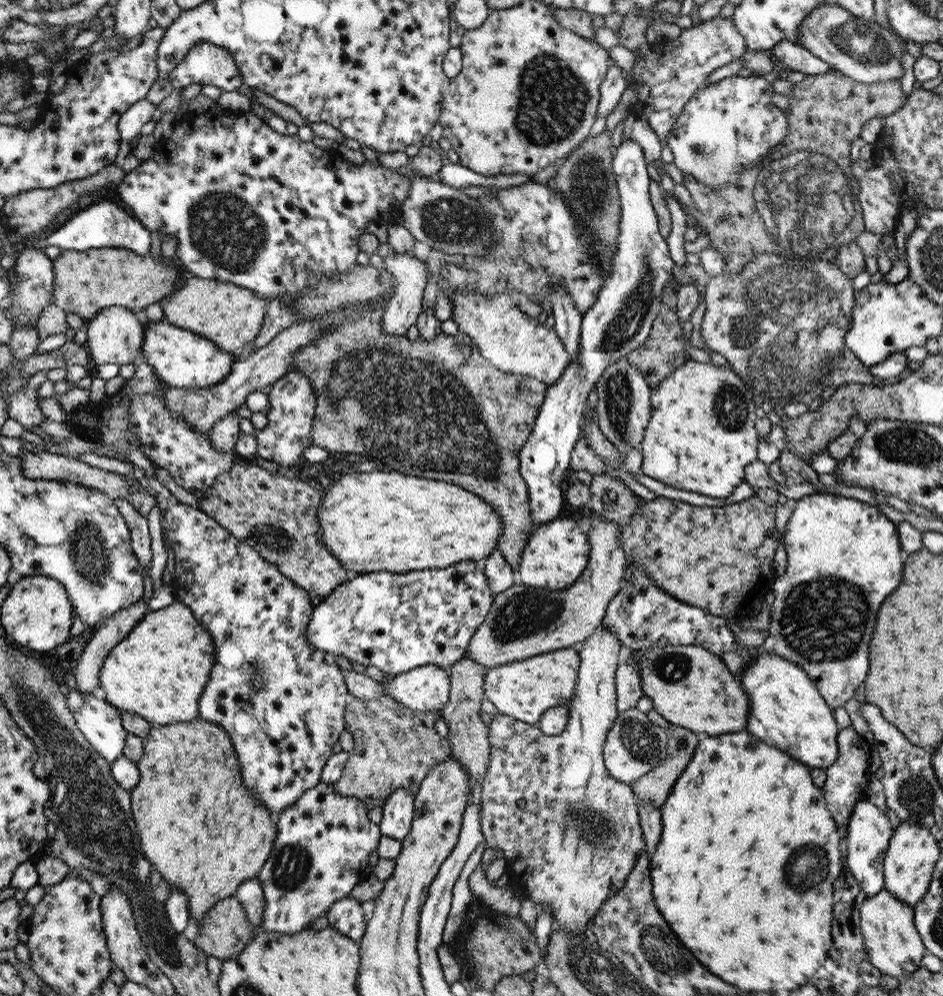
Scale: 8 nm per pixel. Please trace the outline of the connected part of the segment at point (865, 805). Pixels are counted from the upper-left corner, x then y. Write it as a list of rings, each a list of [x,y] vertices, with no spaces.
[[[866,798],[860,800],[848,823],[844,849],[846,850],[847,871],[851,872],[853,878],[856,878],[862,892],[866,893],[868,897],[885,889],[884,859],[893,832],[892,825],[883,812]]]

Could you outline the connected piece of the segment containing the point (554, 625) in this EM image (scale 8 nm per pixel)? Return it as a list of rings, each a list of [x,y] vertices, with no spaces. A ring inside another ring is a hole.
[[[587,509],[586,515],[590,517],[590,531],[588,533],[590,558],[578,580],[570,588],[564,590],[538,589],[516,581],[504,592],[500,592],[498,596],[493,596],[490,612],[474,632],[465,655],[488,670],[492,667],[505,665],[518,659],[532,658],[553,650],[572,646],[578,647],[596,628],[602,625],[610,601],[623,587],[622,580],[631,559],[626,559],[626,555],[624,555],[620,537],[621,526],[617,522],[606,521],[590,509]]]

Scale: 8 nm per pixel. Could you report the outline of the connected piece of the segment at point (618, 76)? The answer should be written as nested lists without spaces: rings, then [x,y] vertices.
[[[610,64],[604,80],[600,85],[600,102],[598,103],[597,118],[607,118],[609,114],[612,114],[616,104],[620,102],[620,98],[627,89],[626,76],[623,70],[618,68],[614,64]]]

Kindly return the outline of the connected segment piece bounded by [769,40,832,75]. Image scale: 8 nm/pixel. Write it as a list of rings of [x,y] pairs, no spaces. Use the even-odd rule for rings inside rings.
[[[788,40],[778,42],[776,46],[770,49],[769,53],[776,56],[778,61],[787,66],[792,72],[813,75],[832,70],[826,62],[814,56],[808,49],[800,46],[800,44],[792,44]]]

